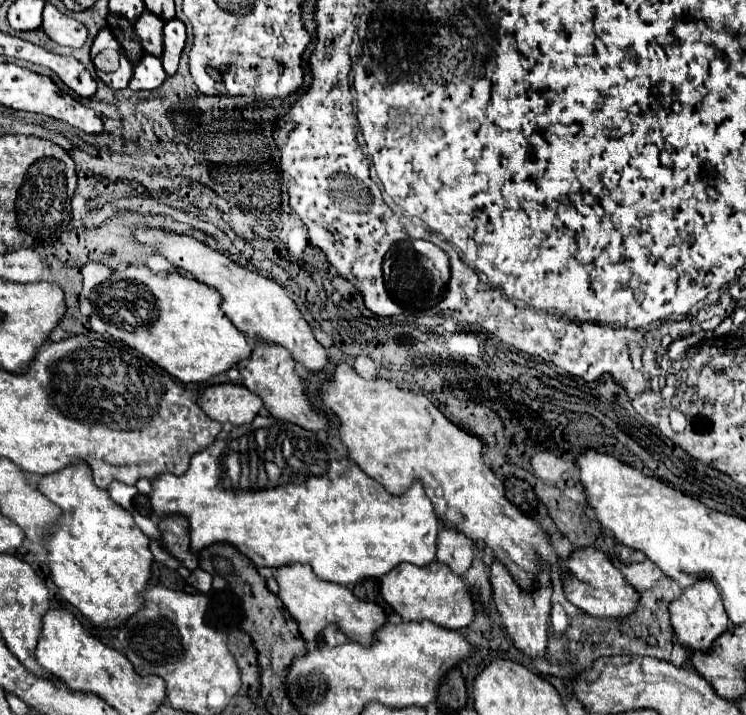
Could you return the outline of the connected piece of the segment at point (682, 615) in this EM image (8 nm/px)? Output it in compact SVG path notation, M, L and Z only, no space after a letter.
M701 579L695 585L683 589L683 593L669 603L669 613L671 613L671 625L683 647L709 651L711 643L723 631L729 629L729 619L727 619L727 613L723 611L723 601L719 599L719 591L709 579Z

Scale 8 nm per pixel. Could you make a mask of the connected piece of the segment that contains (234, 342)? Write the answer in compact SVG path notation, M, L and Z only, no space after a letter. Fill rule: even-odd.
M129 265L121 273L113 273L107 281L95 287L93 293L93 313L89 317L91 329L105 339L117 339L125 345L137 349L145 357L149 357L155 365L177 377L181 383L199 383L207 381L209 377L227 371L241 359L251 355L251 343L237 327L225 317L219 307L221 297L215 289L187 279L179 273L153 273L147 267L133 267Z

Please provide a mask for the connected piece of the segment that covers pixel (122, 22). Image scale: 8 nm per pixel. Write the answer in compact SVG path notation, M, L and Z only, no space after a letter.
M109 13L109 17L107 17L107 29L119 41L119 45L123 47L123 53L127 55L129 61L137 63L143 57L145 51L143 51L143 47L139 47L139 39L135 35L135 29L133 29L133 23L131 21Z

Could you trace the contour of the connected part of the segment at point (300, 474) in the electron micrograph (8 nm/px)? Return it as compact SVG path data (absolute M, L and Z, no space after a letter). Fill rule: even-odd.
M257 415L251 423L233 427L225 439L217 439L211 447L195 453L185 475L175 477L165 473L155 477L151 505L157 515L181 513L189 517L191 551L195 553L207 545L225 541L235 545L257 567L309 563L317 577L345 587L367 577L381 577L399 563L425 567L435 561L437 551L439 517L419 479L405 493L391 495L329 443L321 443L319 433L271 415ZM277 455L283 455L287 461L271 477L271 465L277 465Z

